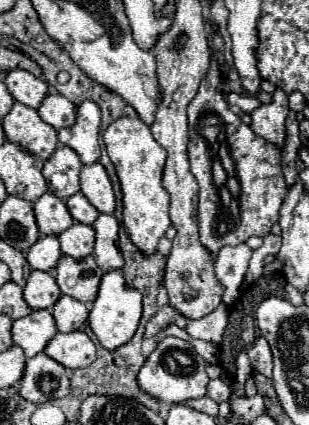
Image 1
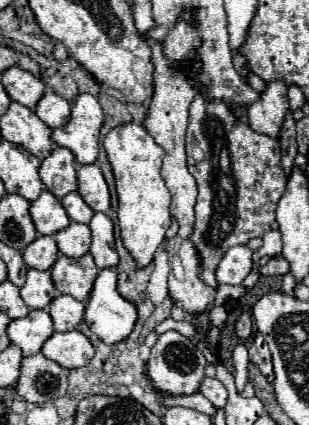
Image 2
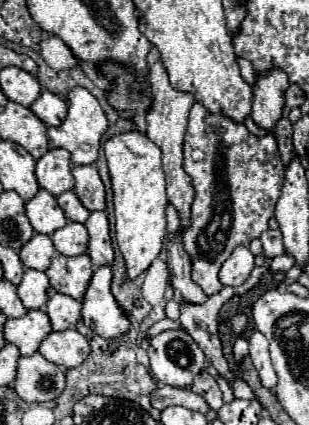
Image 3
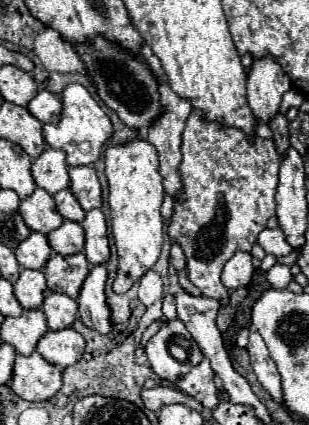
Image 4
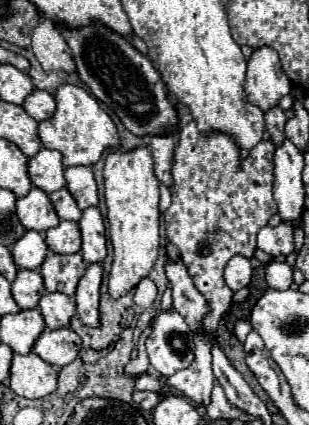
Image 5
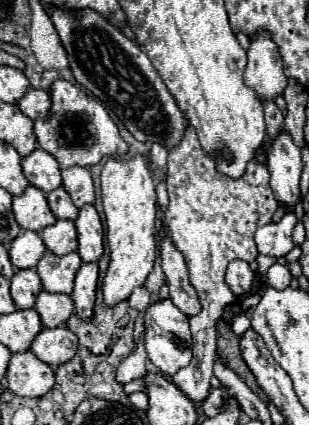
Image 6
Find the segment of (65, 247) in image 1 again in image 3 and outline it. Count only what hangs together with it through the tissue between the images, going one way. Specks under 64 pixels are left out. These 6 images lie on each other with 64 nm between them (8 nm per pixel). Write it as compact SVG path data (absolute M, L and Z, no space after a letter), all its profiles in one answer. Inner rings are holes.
M68 222L64 228L56 230L52 236L54 248L64 256L80 256L86 252L88 246L88 232L84 224Z

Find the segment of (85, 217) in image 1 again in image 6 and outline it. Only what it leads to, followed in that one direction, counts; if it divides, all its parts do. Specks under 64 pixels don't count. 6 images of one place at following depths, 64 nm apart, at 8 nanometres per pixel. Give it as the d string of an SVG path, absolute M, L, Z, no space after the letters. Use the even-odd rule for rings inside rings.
M56 188L56 190L48 192L48 194L46 194L46 200L48 200L48 206L50 206L50 210L54 212L56 218L76 220L78 208L72 204L72 200L70 200L70 196L66 194L64 188Z

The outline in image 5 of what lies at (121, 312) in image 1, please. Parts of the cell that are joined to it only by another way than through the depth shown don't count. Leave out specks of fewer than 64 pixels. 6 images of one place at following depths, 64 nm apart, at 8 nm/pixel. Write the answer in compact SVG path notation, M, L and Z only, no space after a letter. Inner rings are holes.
M90 264L76 288L76 308L80 322L86 326L96 326L98 320L98 300L100 300L100 284L102 284L102 266Z

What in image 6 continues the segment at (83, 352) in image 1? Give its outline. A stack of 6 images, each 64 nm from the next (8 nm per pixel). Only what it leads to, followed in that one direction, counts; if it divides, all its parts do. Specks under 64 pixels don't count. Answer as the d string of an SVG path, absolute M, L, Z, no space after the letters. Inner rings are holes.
M66 326L42 328L30 346L30 350L50 366L68 362L76 354L76 348L78 340Z

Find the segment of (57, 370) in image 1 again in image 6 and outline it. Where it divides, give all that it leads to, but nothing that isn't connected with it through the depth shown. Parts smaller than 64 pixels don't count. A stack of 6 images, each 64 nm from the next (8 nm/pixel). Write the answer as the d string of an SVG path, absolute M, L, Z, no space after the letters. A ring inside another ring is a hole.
M30 350L12 354L8 372L6 372L8 388L26 398L44 396L54 386L54 372L48 364L38 360Z

